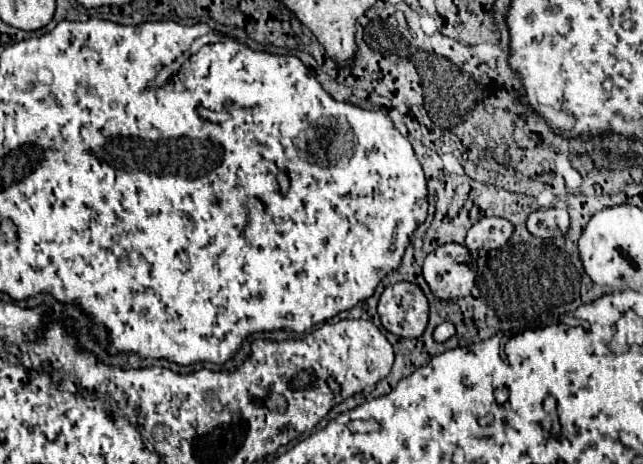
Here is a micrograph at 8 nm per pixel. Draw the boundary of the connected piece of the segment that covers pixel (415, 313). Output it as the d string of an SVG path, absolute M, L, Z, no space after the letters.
M397 282L383 290L377 312L385 330L403 338L419 338L427 326L429 300L417 284Z

